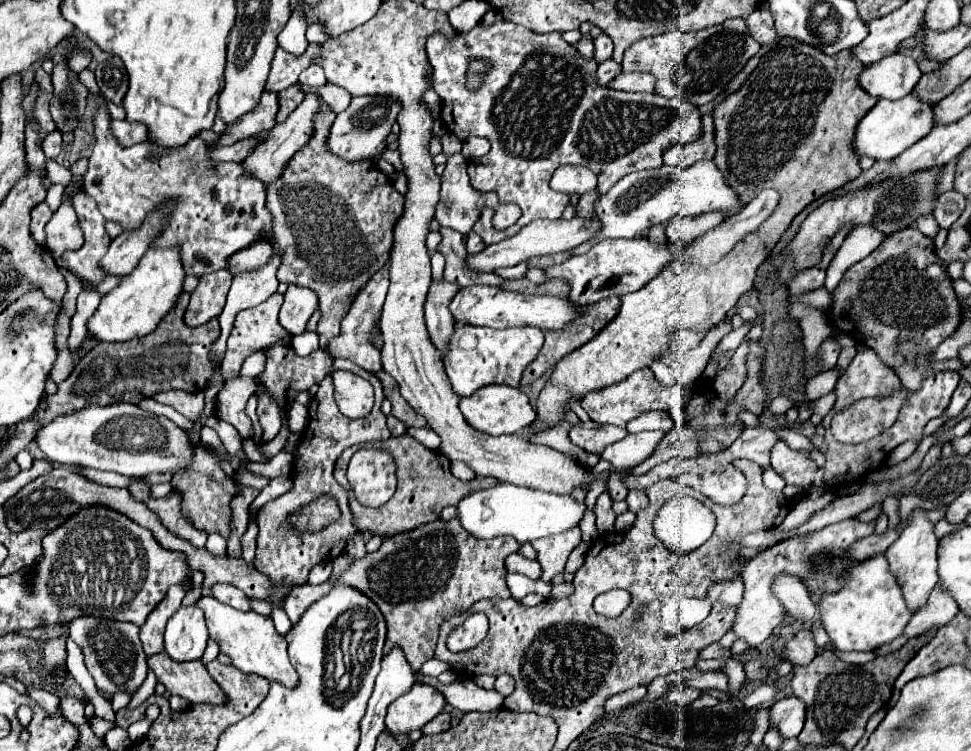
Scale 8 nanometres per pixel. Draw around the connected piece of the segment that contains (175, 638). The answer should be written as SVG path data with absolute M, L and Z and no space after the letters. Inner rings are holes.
M180 607L166 625L166 653L174 661L196 661L208 643L204 615L198 607Z

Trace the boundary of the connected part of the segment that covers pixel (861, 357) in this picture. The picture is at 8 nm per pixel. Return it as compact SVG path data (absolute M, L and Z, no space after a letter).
M870 349L856 353L848 369L840 375L836 383L836 403L830 409L830 413L824 417L826 431L830 429L830 419L842 411L844 407L852 405L858 399L864 397L878 397L878 395L888 395L900 385L898 375L894 369L885 365Z

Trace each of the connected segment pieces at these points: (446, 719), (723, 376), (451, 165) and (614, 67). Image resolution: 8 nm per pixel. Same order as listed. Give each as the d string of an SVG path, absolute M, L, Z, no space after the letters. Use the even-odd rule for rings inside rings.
M440 713L440 715L436 715L436 717L422 729L422 733L424 733L424 735L444 733L446 729L450 729L450 715L448 715L448 713Z
M750 329L750 333L744 337L744 341L740 343L740 347L734 351L734 355L730 357L730 363L728 363L728 367L726 367L726 371L720 371L716 377L714 377L714 381L712 381L712 387L716 389L716 393L720 395L720 397L724 397L724 399L728 399L728 397L734 397L734 393L742 387L742 383L746 381L746 355L748 355L748 351L746 351L746 343L748 341L758 341L760 339L760 335L762 333L752 333L752 329Z
M456 153L448 159L446 169L442 173L442 191L440 191L440 203L436 207L436 221L442 227L450 227L456 229L462 235L468 235L474 227L474 223L478 221L478 215L482 213L484 207L496 207L498 205L498 195L496 193L482 193L474 187L470 187L470 179L466 173L466 159Z
M606 59L606 63L598 65L598 73L596 73L598 75L598 83L602 87L606 87L608 81L614 79L620 71L622 71L622 65L620 63L614 63L614 59Z

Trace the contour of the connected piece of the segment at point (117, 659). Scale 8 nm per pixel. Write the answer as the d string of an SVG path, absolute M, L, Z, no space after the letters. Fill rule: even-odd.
M78 617L70 623L70 637L80 645L84 663L102 693L114 695L122 689L136 693L148 675L146 653L138 639L138 627L132 623L120 623L96 617Z

